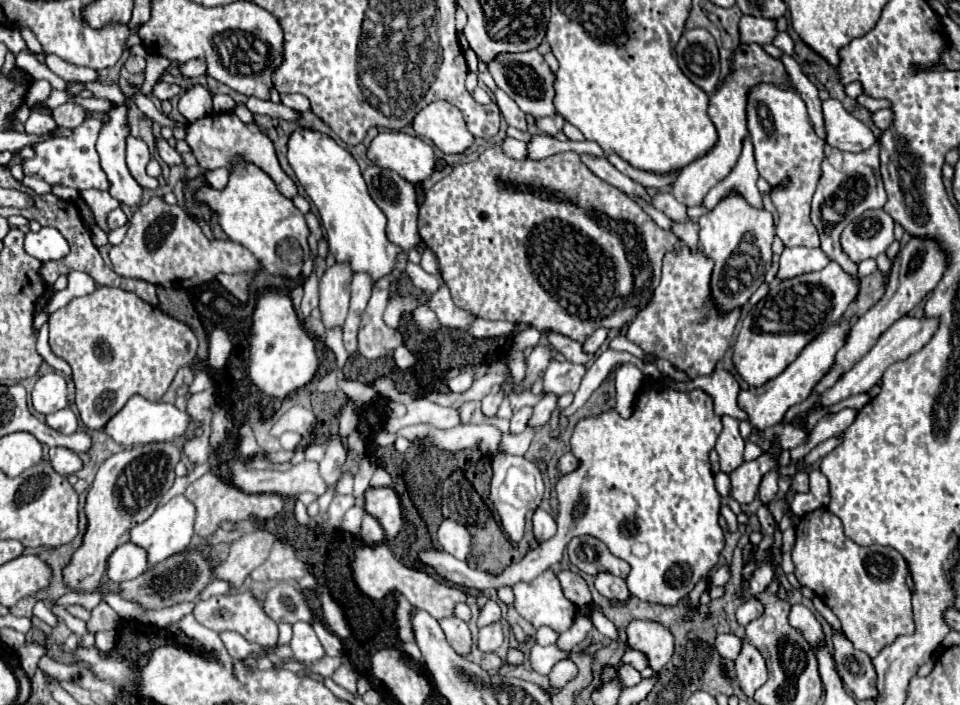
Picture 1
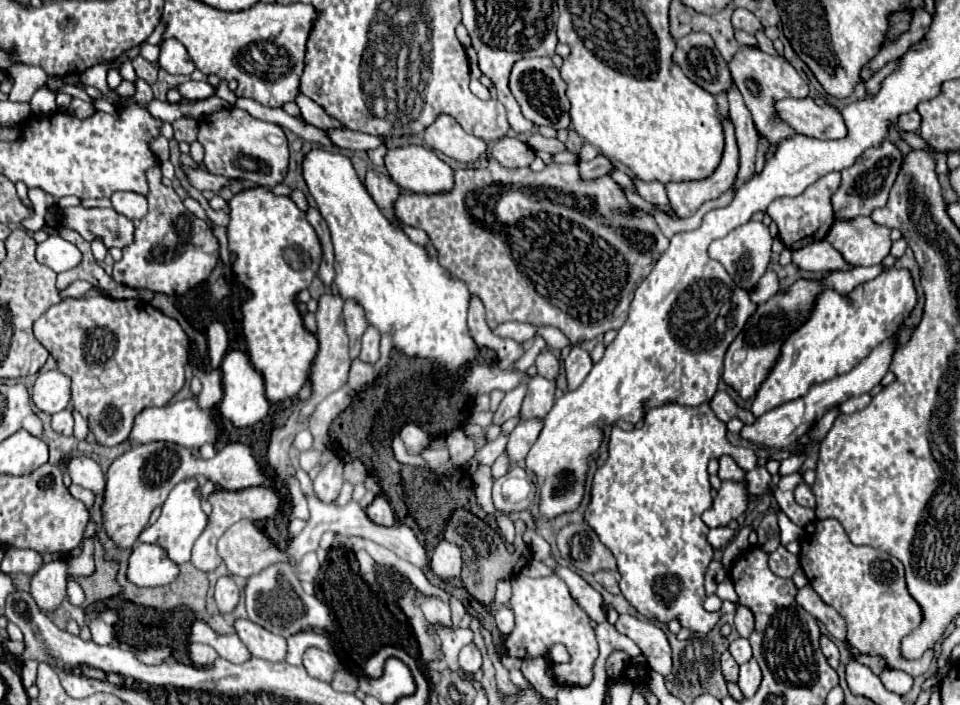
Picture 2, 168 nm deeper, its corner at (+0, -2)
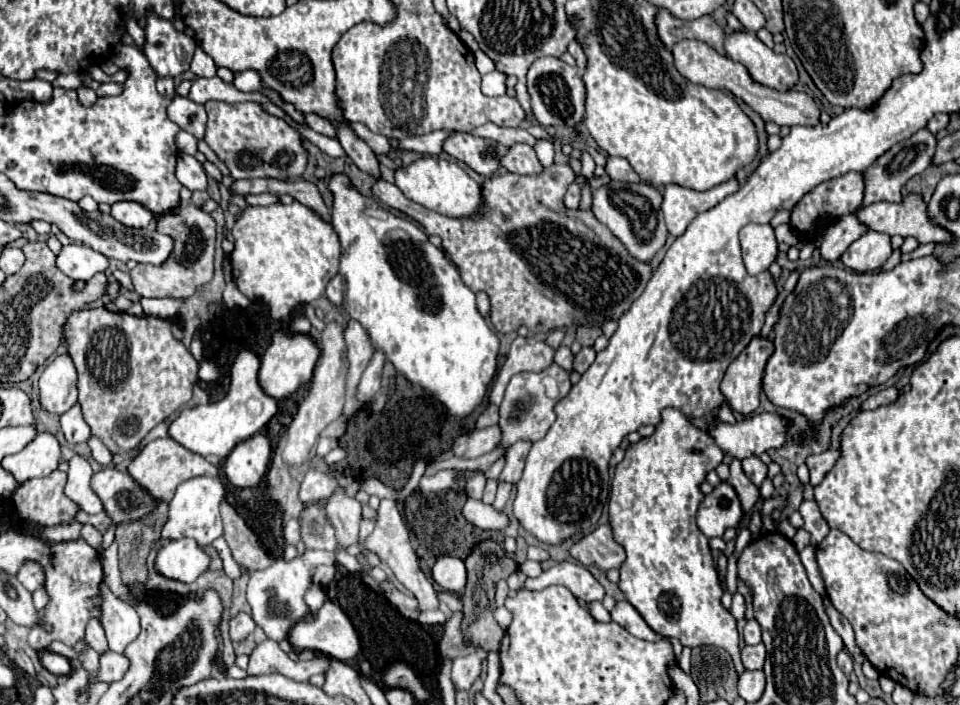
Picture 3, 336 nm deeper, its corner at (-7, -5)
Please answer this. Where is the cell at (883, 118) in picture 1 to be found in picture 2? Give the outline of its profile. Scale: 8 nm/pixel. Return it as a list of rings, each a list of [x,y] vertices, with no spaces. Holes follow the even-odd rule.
[[[912,112],[912,114],[900,114],[900,118],[898,118],[898,126],[900,126],[902,130],[916,132],[918,126],[920,126],[920,114],[918,114],[918,112]]]

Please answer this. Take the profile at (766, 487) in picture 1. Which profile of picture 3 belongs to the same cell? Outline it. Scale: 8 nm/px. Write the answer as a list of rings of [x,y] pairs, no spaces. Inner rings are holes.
[[[749,457],[747,461],[741,461],[741,467],[745,471],[745,475],[759,487],[763,483],[763,479],[767,477],[767,465],[759,459],[759,457]]]

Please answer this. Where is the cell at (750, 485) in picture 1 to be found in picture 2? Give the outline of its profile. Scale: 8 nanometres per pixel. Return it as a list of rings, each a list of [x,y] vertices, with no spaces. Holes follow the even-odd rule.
[[[722,482],[712,508],[702,514],[702,520],[710,528],[728,526],[732,520],[742,516],[746,508],[748,508],[748,490],[744,490],[744,482]]]

